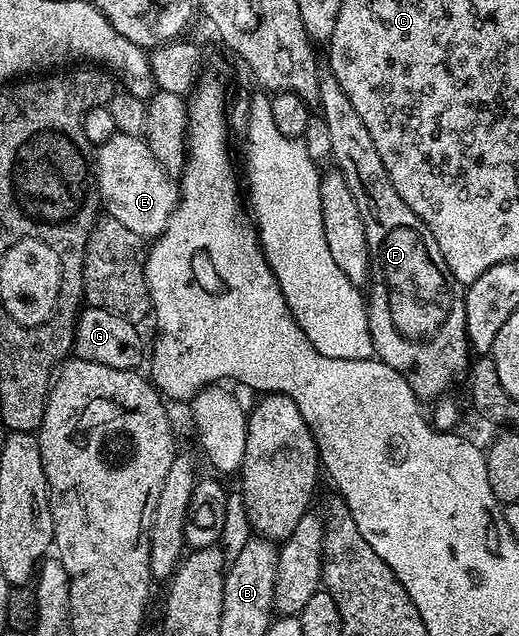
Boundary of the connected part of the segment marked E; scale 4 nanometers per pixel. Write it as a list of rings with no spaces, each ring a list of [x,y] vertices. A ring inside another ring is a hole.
[[[116,132],[97,146],[93,154],[93,173],[99,183],[101,206],[110,217],[121,220],[129,232],[137,232],[144,240],[154,240],[169,224],[169,216],[179,204],[179,182],[159,163],[157,156],[147,147],[140,136],[129,136]]]

